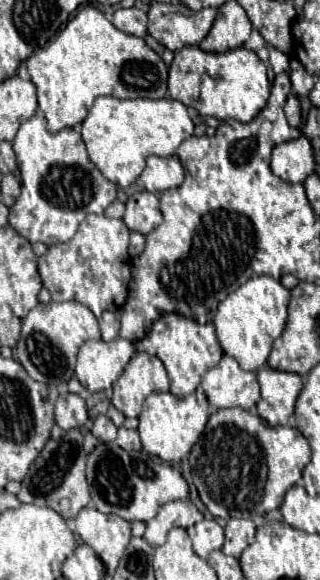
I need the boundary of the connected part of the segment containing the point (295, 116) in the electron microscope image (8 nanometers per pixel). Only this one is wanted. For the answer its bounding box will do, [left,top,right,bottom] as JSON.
[285,93,301,127]

